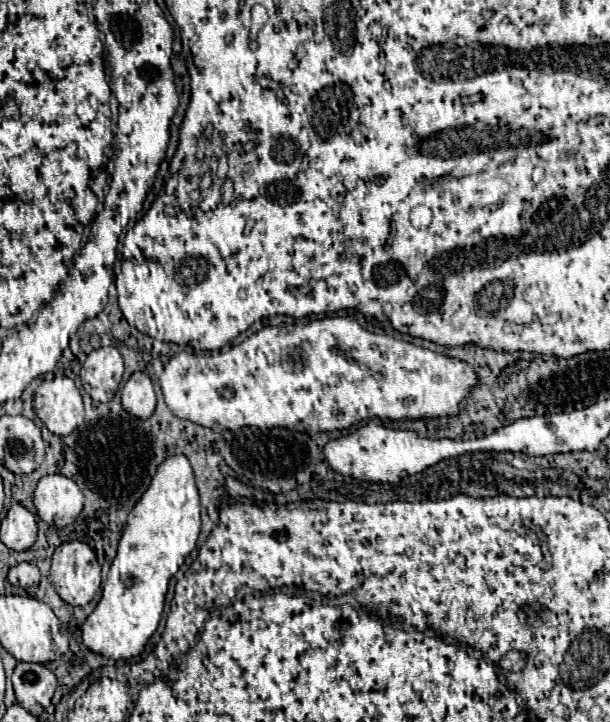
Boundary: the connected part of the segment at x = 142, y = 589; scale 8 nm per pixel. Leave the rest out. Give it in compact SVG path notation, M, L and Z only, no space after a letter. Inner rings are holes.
M184 455L168 457L158 465L148 491L130 511L102 599L82 625L82 639L90 651L112 659L130 659L144 651L162 617L168 583L194 549L198 533L200 497L190 461Z

